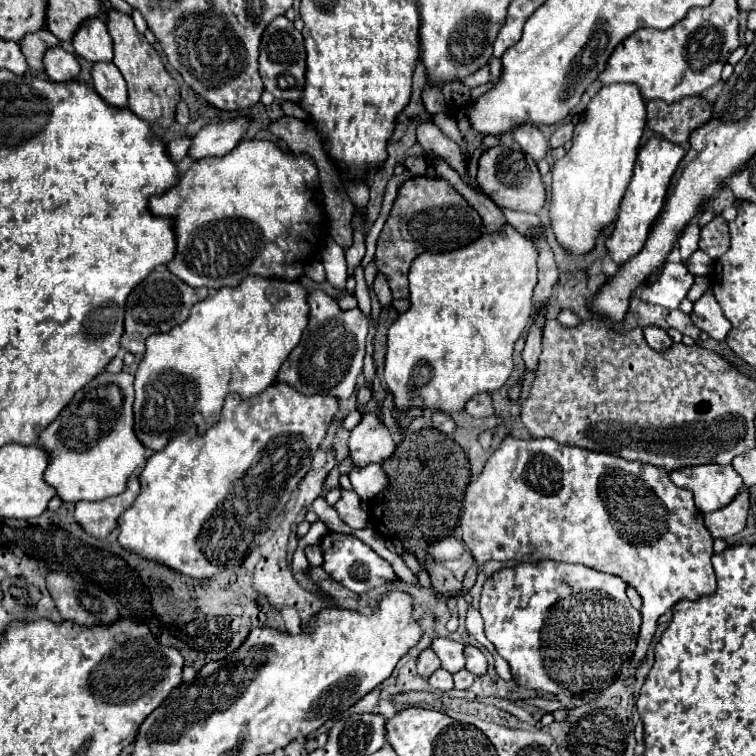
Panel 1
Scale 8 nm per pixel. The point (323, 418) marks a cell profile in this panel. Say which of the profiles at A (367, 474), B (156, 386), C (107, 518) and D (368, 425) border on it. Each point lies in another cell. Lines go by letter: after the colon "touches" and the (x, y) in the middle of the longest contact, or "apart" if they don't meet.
A: apart
B: touches (219, 414)
C: touches (131, 504)
D: apart

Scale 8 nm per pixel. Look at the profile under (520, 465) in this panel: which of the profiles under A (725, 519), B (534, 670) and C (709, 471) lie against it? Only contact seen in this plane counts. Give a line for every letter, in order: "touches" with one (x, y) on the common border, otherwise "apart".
A: touches (706, 527)
B: touches (580, 564)
C: touches (688, 490)

